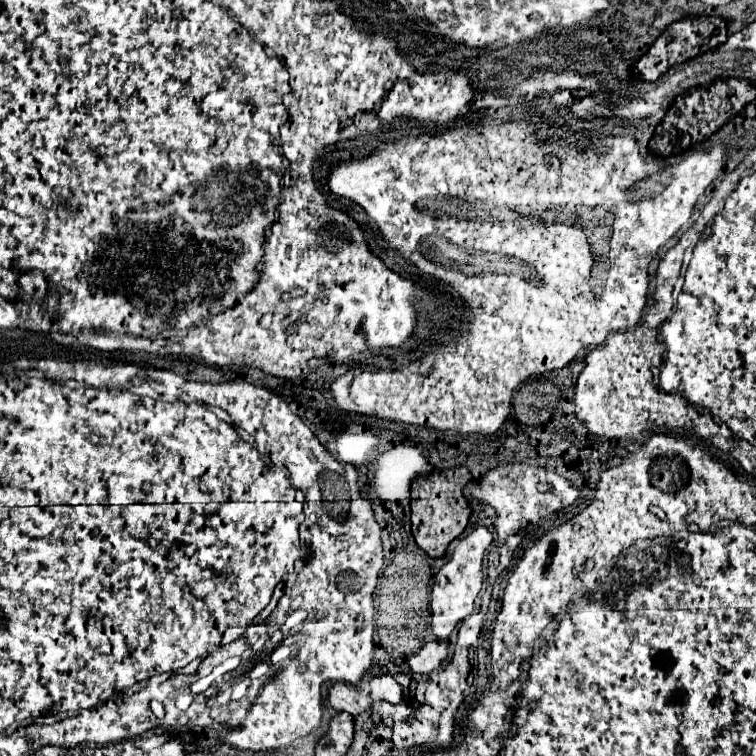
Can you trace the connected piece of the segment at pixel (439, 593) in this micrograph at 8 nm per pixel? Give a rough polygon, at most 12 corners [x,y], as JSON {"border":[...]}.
{"border":[[486,526],[458,540],[434,576],[430,628],[448,640],[482,588]]}

